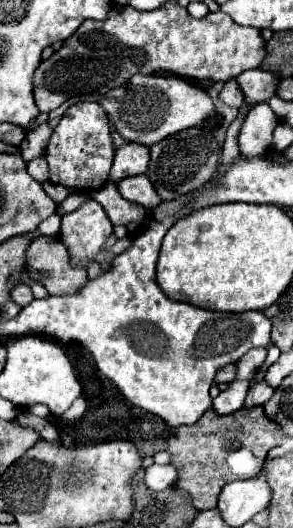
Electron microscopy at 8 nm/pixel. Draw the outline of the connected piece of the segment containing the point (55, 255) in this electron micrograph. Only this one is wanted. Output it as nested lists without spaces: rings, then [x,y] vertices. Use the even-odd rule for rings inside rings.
[[[38,237],[32,241],[32,245],[28,247],[26,253],[26,267],[28,269],[46,269],[48,275],[44,277],[44,287],[50,295],[68,295],[68,293],[76,293],[78,287],[84,287],[84,281],[88,281],[86,277],[86,267],[70,267],[68,265],[68,253],[66,247],[56,239],[56,237]]]

